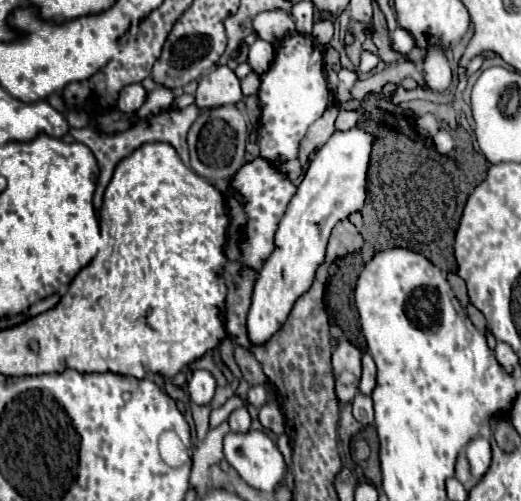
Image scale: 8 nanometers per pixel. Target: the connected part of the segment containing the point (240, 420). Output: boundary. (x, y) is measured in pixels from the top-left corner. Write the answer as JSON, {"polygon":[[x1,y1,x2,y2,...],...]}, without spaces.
{"polygon":[[246,406,234,410,230,414,230,418,228,418,228,424,230,424,232,432,248,432,250,430,250,422,252,422,252,418,250,418,250,412,248,412]]}

